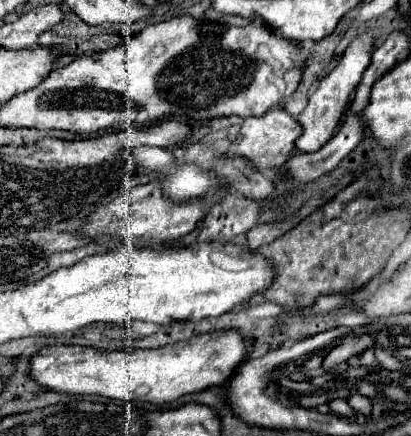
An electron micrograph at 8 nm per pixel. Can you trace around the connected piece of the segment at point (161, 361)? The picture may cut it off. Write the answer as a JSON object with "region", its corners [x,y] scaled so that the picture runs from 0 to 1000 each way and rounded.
{"region":[[[577,755],[509,759],[489,764],[460,782],[440,782],[426,791],[401,791],[392,800],[314,800],[314,805],[241,805],[226,796],[182,796],[182,791],[119,791],[75,814],[71,823],[71,865],[95,883],[173,906],[241,906],[294,920],[367,920],[367,924],[416,924],[455,901],[489,897],[523,883],[547,883],[567,851],[596,833],[601,819],[601,782]]]}

